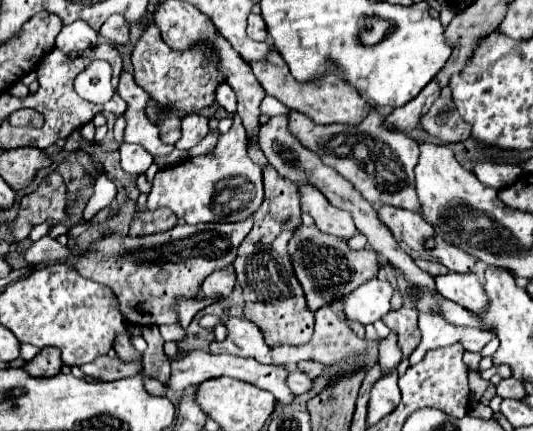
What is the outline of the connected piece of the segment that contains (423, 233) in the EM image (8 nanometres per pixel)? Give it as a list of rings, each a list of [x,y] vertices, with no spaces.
[[[381,206],[377,208],[377,216],[379,220],[391,230],[393,238],[397,240],[399,248],[403,248],[413,260],[417,258],[425,258],[425,260],[441,260],[449,270],[453,272],[471,272],[475,268],[477,258],[465,254],[461,248],[447,244],[437,232],[435,228],[423,220],[423,216],[419,212],[411,212],[411,210],[403,210],[403,208],[395,208],[395,206]]]

